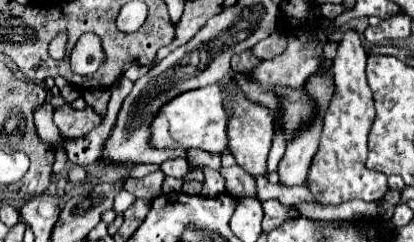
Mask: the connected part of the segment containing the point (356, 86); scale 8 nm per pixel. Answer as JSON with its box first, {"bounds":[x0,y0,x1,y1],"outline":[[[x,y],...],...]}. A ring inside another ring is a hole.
{"bounds":[305,29,389,205],"outline":[[[347,29],[339,41],[337,57],[333,59],[333,77],[335,77],[335,95],[325,113],[323,133],[319,141],[319,151],[313,157],[309,167],[309,179],[305,187],[311,191],[315,203],[319,205],[341,205],[351,199],[363,201],[381,201],[385,191],[389,191],[387,177],[379,171],[371,171],[365,167],[367,159],[367,141],[369,127],[373,125],[373,97],[365,77],[367,55],[361,43],[361,37],[355,29]]]}

